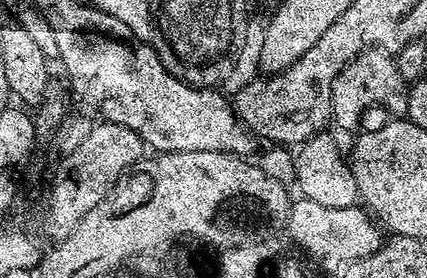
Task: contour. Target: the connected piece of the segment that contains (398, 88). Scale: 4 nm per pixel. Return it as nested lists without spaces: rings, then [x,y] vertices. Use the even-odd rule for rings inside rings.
[[[365,48],[355,58],[349,58],[346,68],[338,72],[330,88],[332,122],[344,130],[352,130],[371,106],[385,106],[392,116],[407,115],[408,91],[409,87],[396,67],[395,57],[383,48]]]

